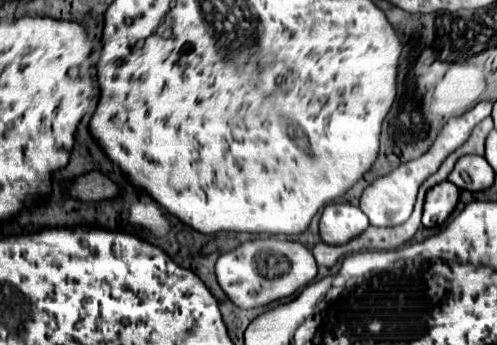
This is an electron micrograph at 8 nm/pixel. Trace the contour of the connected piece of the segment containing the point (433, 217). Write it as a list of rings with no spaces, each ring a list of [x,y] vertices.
[[[443,181],[431,187],[425,195],[425,209],[423,209],[423,227],[439,227],[451,215],[459,201],[459,187],[451,181]]]

